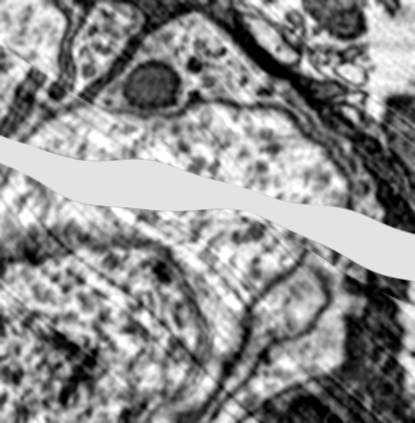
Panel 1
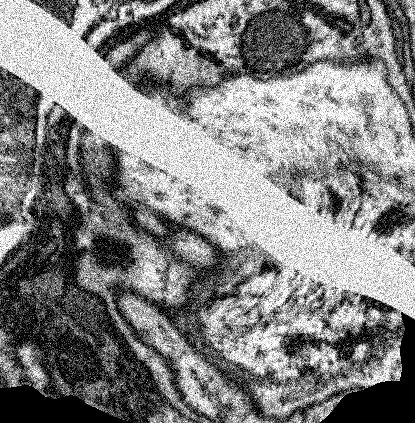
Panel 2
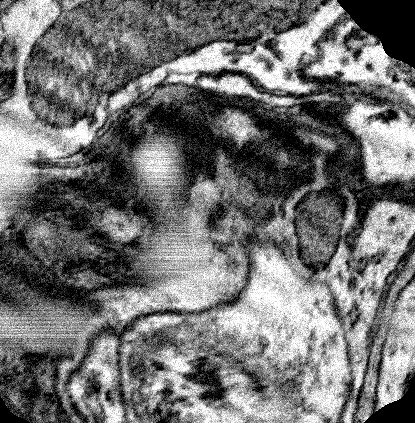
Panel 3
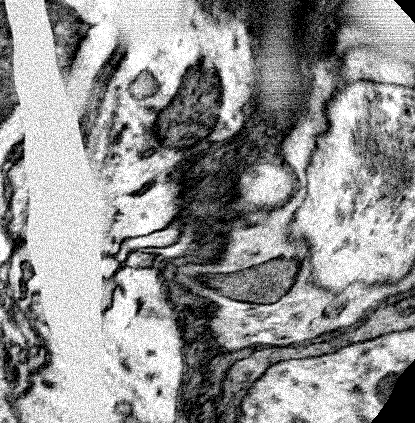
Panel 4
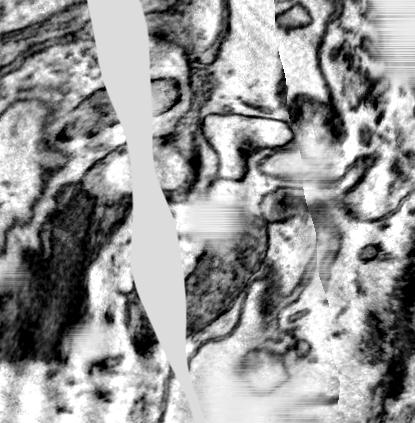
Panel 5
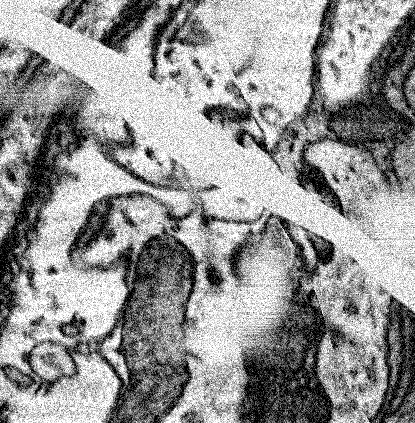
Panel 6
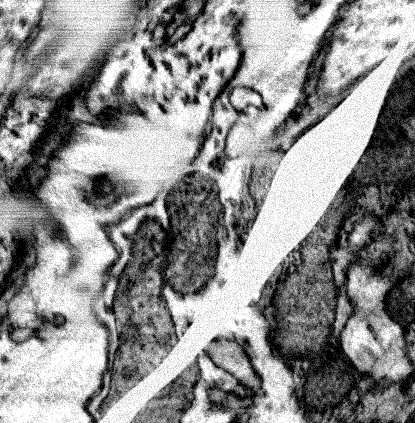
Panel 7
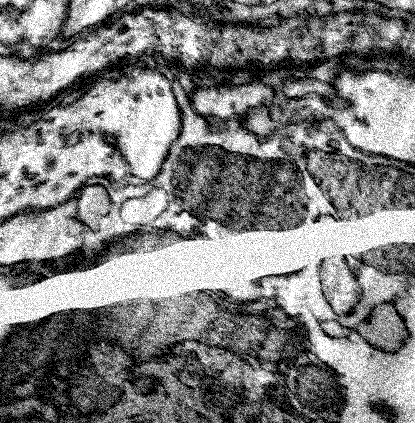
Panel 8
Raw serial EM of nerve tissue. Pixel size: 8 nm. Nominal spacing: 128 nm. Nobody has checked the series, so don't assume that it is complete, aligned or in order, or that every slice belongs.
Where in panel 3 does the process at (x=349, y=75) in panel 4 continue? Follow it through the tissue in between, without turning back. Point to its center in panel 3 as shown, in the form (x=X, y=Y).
(x=94, y=392)

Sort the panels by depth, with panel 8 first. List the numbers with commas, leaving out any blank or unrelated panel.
8, 7, 6, 5, 4, 3, 2, 1

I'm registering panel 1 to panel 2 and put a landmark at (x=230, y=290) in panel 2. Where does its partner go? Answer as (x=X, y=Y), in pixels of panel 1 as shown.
(x=139, y=302)

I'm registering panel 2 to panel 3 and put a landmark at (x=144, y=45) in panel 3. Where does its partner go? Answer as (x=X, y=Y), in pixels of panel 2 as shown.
(x=19, y=116)

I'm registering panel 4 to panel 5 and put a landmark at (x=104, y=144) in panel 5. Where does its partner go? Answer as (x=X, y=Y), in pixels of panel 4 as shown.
(x=290, y=215)

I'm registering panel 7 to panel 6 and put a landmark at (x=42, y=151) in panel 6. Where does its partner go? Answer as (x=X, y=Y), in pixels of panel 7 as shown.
(x=32, y=101)

